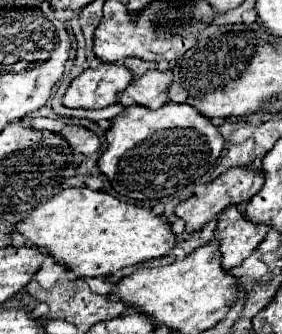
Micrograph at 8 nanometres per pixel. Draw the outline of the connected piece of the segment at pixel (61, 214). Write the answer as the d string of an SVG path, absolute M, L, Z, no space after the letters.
M86 186L66 188L46 204L40 204L16 226L16 232L24 234L32 244L44 248L56 260L64 262L68 268L72 268L72 272L76 272L78 278L108 276L126 266L134 266L152 258L166 256L176 244L176 234L172 232L172 226L162 216L154 214L148 208L122 202L102 190L90 190Z

